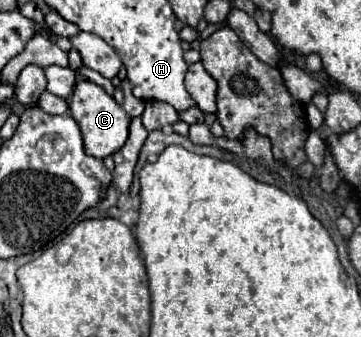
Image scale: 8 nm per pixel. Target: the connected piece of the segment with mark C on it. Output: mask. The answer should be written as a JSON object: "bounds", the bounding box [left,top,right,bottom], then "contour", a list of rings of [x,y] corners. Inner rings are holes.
{"bounds":[69,79,131,159],"contour":[[[87,79],[77,83],[77,87],[75,87],[73,95],[71,95],[71,101],[69,101],[69,109],[71,109],[71,115],[75,117],[75,121],[81,127],[83,143],[85,143],[85,153],[87,155],[103,159],[107,155],[113,155],[117,149],[121,149],[125,145],[127,135],[129,135],[129,121],[131,121],[131,117],[97,83],[87,81]]]}

